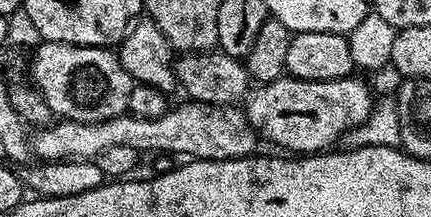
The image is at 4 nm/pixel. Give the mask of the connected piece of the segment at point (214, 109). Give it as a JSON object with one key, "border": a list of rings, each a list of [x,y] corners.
{"border":[[[189,100],[178,106],[170,107],[159,118],[139,118],[132,114],[116,116],[103,122],[81,124],[77,120],[62,120],[42,127],[37,137],[32,137],[31,148],[37,152],[42,161],[72,161],[74,158],[96,158],[110,146],[131,146],[139,154],[172,154],[177,158],[192,158],[195,160],[234,160],[244,156],[252,156],[258,151],[259,137],[249,125],[249,119],[240,107],[228,104],[204,104],[198,100]]]}

